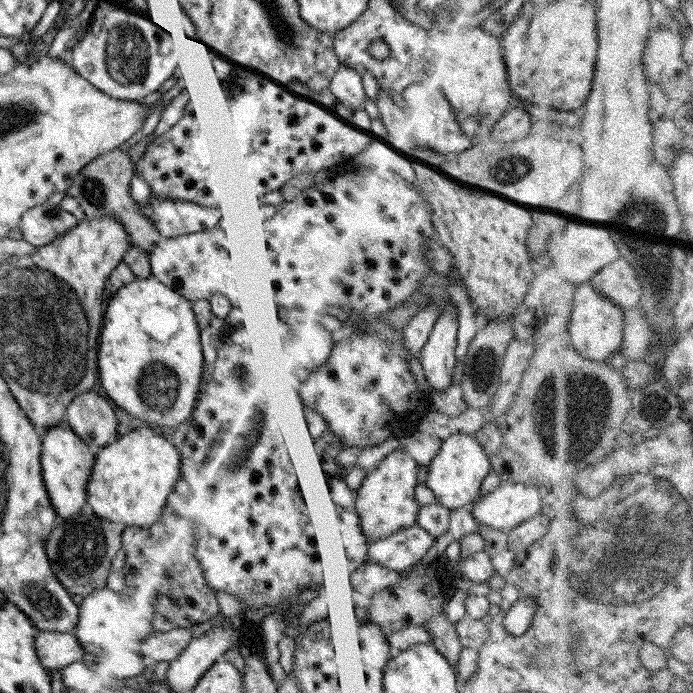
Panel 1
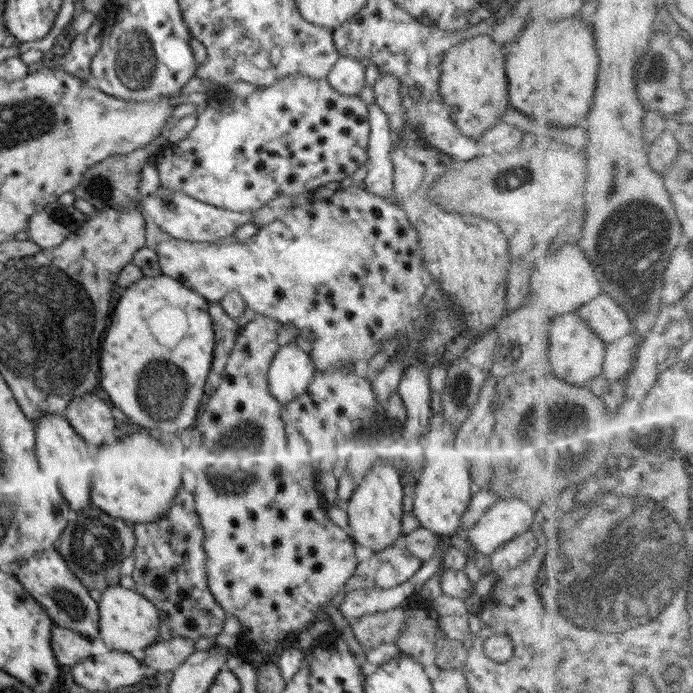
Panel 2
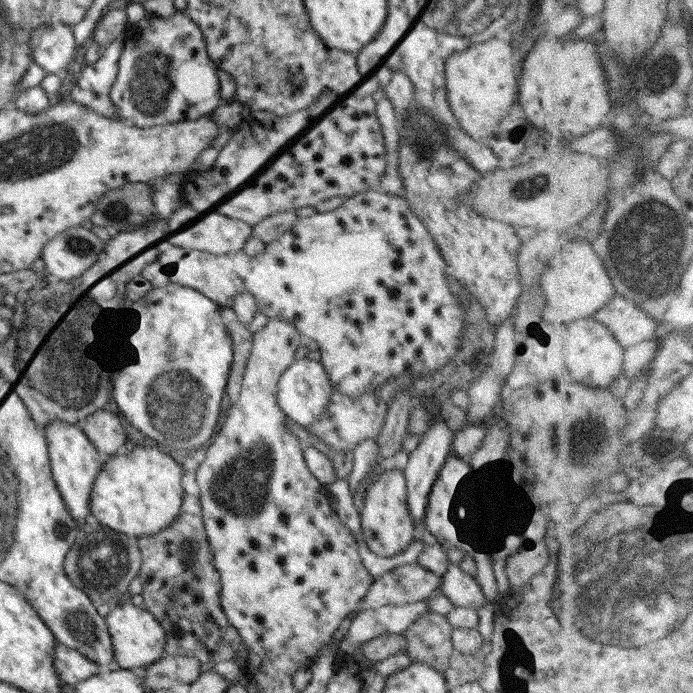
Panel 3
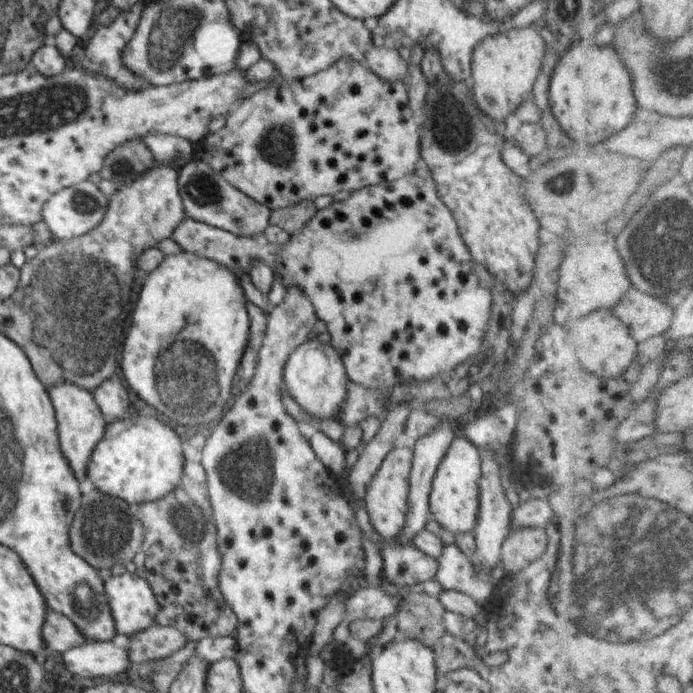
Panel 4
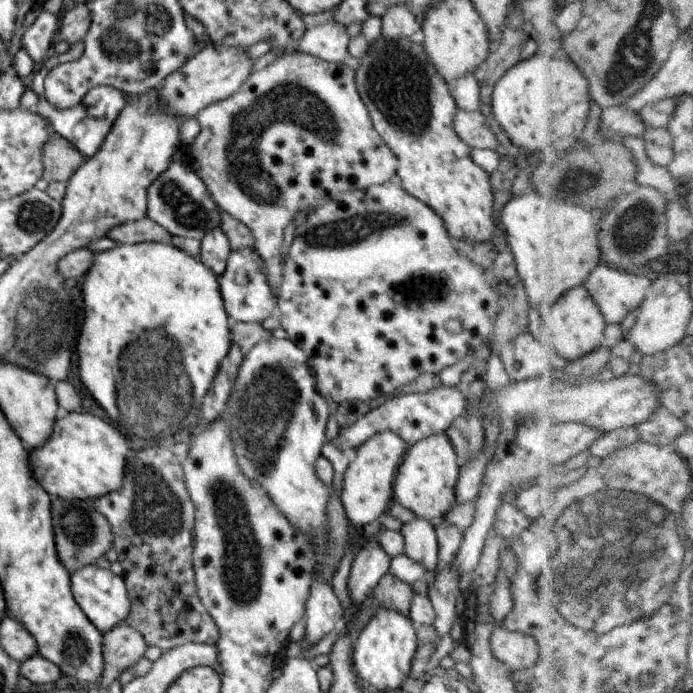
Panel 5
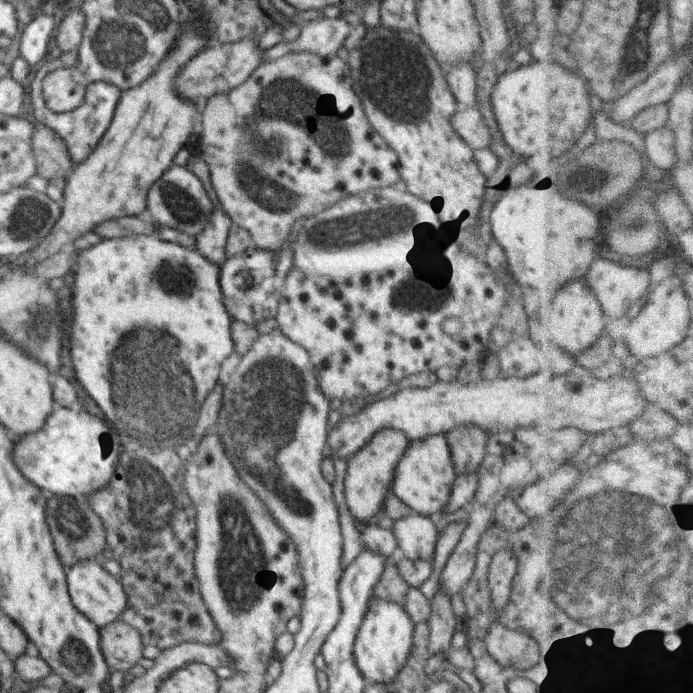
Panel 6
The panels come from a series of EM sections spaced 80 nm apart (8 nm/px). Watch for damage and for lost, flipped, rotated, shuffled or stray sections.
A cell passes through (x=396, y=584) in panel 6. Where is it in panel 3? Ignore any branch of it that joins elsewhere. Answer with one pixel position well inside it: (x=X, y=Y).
(x=429, y=639)

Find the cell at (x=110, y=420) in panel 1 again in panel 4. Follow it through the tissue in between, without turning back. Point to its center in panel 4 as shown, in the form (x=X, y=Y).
(x=112, y=397)

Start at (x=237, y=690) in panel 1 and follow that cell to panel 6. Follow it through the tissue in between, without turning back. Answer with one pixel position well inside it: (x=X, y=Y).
(x=194, y=686)

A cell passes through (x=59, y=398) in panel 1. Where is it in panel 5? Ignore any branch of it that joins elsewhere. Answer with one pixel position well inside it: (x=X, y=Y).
(x=29, y=320)

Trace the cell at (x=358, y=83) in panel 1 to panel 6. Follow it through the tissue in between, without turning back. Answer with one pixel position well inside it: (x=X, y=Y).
(x=323, y=37)

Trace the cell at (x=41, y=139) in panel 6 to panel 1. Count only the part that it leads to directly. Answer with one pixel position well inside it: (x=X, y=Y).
(x=103, y=188)

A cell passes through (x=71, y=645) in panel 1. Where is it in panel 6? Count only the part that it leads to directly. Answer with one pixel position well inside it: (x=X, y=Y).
(x=10, y=638)

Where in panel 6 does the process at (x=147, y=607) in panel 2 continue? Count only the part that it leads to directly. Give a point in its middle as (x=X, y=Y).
(x=102, y=598)

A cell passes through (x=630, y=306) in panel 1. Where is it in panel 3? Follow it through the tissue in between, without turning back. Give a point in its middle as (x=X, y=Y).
(x=633, y=324)

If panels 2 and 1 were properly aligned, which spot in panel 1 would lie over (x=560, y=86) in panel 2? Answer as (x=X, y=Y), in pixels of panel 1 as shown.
(x=560, y=69)

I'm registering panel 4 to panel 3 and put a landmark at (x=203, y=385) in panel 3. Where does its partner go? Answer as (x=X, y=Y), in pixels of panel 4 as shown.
(x=217, y=361)

